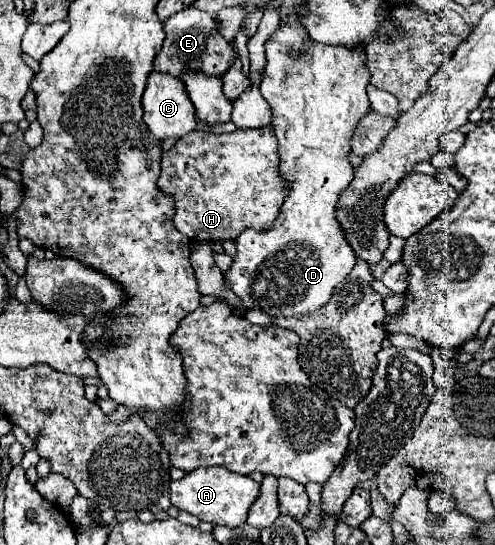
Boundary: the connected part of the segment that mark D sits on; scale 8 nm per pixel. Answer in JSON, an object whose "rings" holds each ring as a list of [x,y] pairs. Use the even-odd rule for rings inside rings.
{"rings":[[[290,16],[284,20],[284,26],[280,26],[266,42],[266,74],[260,82],[260,92],[264,96],[264,100],[270,104],[272,108],[272,130],[274,130],[274,136],[278,140],[278,156],[280,156],[280,178],[286,182],[286,188],[288,188],[288,196],[284,198],[282,206],[280,206],[280,214],[274,222],[274,228],[268,230],[268,232],[256,232],[256,230],[244,230],[240,234],[240,238],[236,240],[236,248],[238,248],[238,256],[232,260],[232,266],[230,270],[224,274],[224,278],[230,282],[230,288],[234,290],[234,294],[244,302],[246,308],[260,308],[264,310],[268,316],[302,316],[302,314],[312,314],[312,310],[318,310],[318,306],[324,306],[328,300],[330,300],[330,294],[332,290],[350,274],[350,270],[354,268],[356,264],[356,256],[354,256],[354,250],[352,246],[348,244],[346,240],[346,234],[340,226],[340,222],[336,220],[336,202],[340,198],[340,194],[350,186],[352,178],[354,178],[354,166],[350,164],[348,160],[348,154],[350,154],[350,138],[352,138],[352,132],[354,128],[358,126],[358,122],[366,116],[366,112],[370,110],[370,102],[366,98],[366,82],[370,82],[370,72],[366,70],[366,54],[362,54],[362,48],[358,50],[346,50],[344,46],[338,48],[338,46],[324,46],[324,44],[314,44],[310,42],[310,38],[306,38],[306,34],[302,34],[302,30],[298,30],[298,20],[296,16]],[[288,46],[302,46],[302,50],[306,50],[308,54],[304,54],[300,60],[298,60],[298,66],[294,66],[294,58],[286,58],[286,48]]]}

